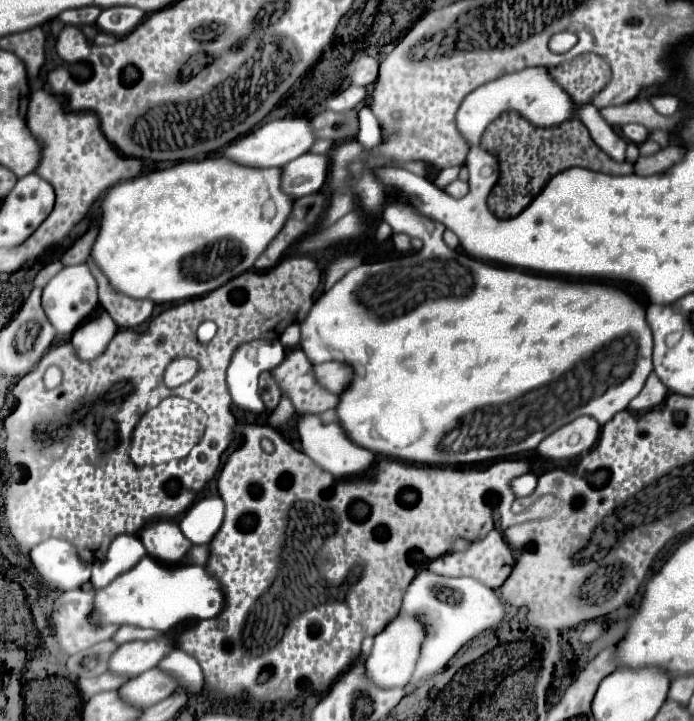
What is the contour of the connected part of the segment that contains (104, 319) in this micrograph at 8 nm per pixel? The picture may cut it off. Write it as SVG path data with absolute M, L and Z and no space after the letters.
M100 311L96 317L84 321L72 333L70 343L78 359L92 361L106 351L108 343L114 339L116 333L118 333L118 325L114 323L114 319L106 311Z

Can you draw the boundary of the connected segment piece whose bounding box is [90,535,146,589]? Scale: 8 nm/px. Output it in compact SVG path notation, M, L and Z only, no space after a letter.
M118 535L112 541L102 565L94 565L92 579L90 579L92 585L96 589L106 587L114 577L132 569L144 555L146 555L146 549L138 535Z

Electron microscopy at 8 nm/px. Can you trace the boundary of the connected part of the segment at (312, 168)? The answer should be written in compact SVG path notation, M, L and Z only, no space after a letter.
M304 153L298 161L290 161L290 165L282 167L282 191L290 197L298 199L306 193L316 193L326 183L328 173L328 157Z

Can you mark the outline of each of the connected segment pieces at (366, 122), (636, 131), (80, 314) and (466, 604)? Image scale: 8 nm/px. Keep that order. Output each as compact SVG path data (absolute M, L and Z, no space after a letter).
M364 107L364 109L360 109L358 117L360 117L358 141L360 141L366 149L370 149L370 147L378 145L378 141L382 139L382 133L380 133L380 125L378 125L376 117L372 115L372 111L370 111L368 107Z
M628 123L622 127L622 133L628 141L634 141L634 143L642 143L648 139L648 129L644 125L638 125L638 123Z
M72 265L64 267L60 273L56 273L48 285L42 291L42 309L54 329L58 329L58 335L70 335L98 305L98 287L96 279L90 273L90 267L84 265Z
M424 569L406 587L400 613L412 613L412 617L418 617L418 621L426 625L426 641L422 641L422 653L410 681L418 683L444 669L448 659L472 637L500 623L504 617L504 605L496 591L482 585L480 581L470 577L442 577Z

